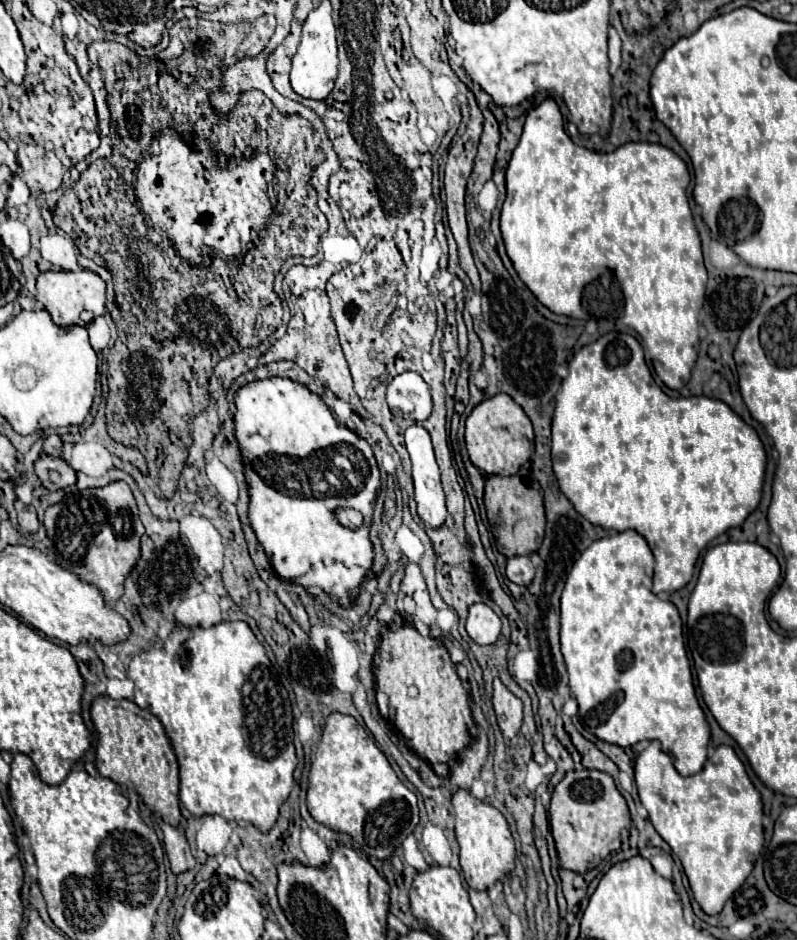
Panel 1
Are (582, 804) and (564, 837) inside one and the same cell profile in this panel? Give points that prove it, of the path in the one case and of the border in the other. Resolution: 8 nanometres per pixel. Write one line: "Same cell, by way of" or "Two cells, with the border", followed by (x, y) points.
Same cell, by way of (556, 818)

